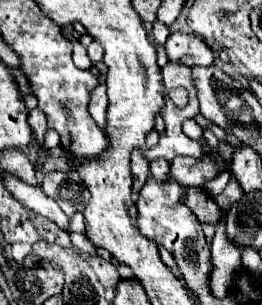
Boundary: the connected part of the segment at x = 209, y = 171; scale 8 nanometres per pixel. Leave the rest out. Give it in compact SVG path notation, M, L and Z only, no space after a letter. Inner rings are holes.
M189 156L173 158L169 166L171 166L169 180L177 180L185 188L203 186L205 182L215 178L221 170L225 170L225 162L221 160L221 156L217 156L215 160L209 156L203 156L201 160Z

